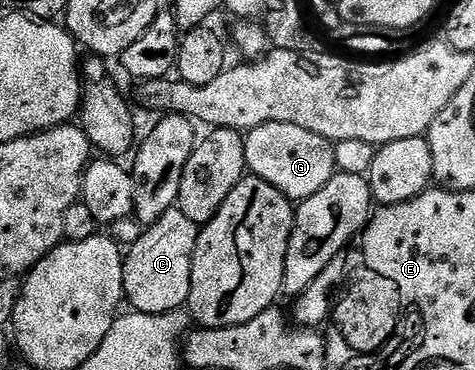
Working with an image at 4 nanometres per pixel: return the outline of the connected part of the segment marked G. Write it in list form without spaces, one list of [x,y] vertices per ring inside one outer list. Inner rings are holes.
[[[267,123],[248,130],[244,139],[248,172],[271,183],[271,187],[294,203],[306,201],[315,195],[315,191],[323,191],[333,174],[338,172],[334,142],[311,131],[303,131],[303,127],[291,123]]]

